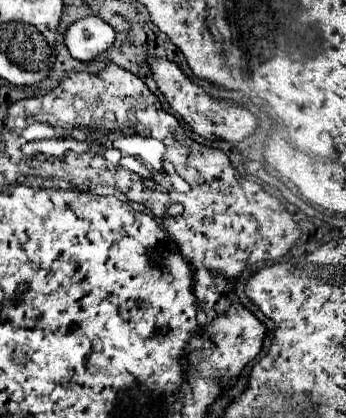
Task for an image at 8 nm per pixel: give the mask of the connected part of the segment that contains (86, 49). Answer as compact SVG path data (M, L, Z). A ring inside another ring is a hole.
M86 16L68 28L64 42L74 60L88 64L102 58L114 46L116 32L98 16Z

